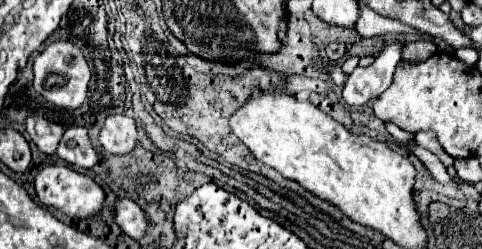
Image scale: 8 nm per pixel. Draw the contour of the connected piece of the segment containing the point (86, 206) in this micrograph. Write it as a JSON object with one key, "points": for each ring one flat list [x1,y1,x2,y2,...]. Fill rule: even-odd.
{"points":[[47,166,35,176,35,192,43,206,53,206,61,210,63,214,77,218,77,220,89,220,97,216,103,210,105,204,105,192,103,188,89,176,75,172,69,166]]}

